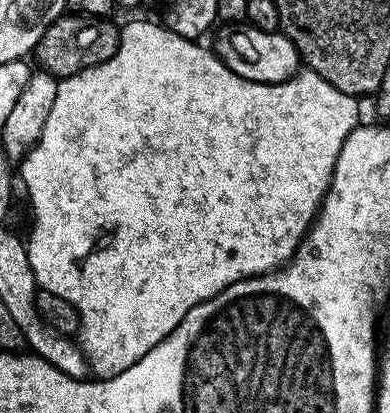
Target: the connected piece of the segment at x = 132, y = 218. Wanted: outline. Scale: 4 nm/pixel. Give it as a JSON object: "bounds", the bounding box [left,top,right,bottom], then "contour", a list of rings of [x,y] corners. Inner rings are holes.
{"bounds":[20,21,360,378],"contour":[[[130,21],[126,26],[123,24],[120,29],[118,50],[116,55],[112,55],[112,59],[108,59],[99,65],[88,67],[71,77],[64,77],[59,80],[58,90],[56,91],[56,103],[52,103],[52,115],[48,115],[48,123],[44,123],[44,131],[40,135],[40,139],[20,162],[20,168],[22,168],[22,173],[20,169],[20,181],[21,184],[22,181],[26,184],[26,189],[30,192],[30,205],[34,208],[35,221],[34,230],[30,233],[30,241],[28,237],[25,247],[28,263],[34,272],[37,288],[52,291],[52,295],[66,297],[68,303],[72,303],[72,307],[76,307],[79,323],[76,341],[81,348],[82,354],[86,357],[89,372],[95,378],[115,377],[124,371],[128,371],[128,367],[132,367],[140,359],[144,359],[144,355],[148,355],[148,351],[152,351],[152,347],[156,347],[156,343],[164,340],[182,322],[184,315],[188,315],[188,311],[192,311],[194,305],[216,297],[220,291],[224,291],[224,287],[228,287],[240,279],[259,277],[261,273],[272,273],[275,269],[285,265],[294,256],[295,251],[298,250],[298,244],[304,240],[306,233],[310,230],[311,221],[318,216],[318,208],[322,205],[324,195],[330,186],[332,171],[336,167],[336,159],[340,155],[340,147],[344,147],[344,139],[348,139],[348,135],[360,123],[358,109],[354,105],[357,105],[355,98],[344,95],[344,91],[336,91],[336,87],[332,87],[332,83],[320,79],[320,75],[316,75],[308,68],[303,68],[286,81],[249,81],[244,79],[232,72],[218,58],[218,54],[214,52],[213,48],[206,46],[205,49],[202,43],[184,39],[180,35],[176,35],[176,31],[167,29],[165,24],[158,22],[157,25],[154,21]]]}

